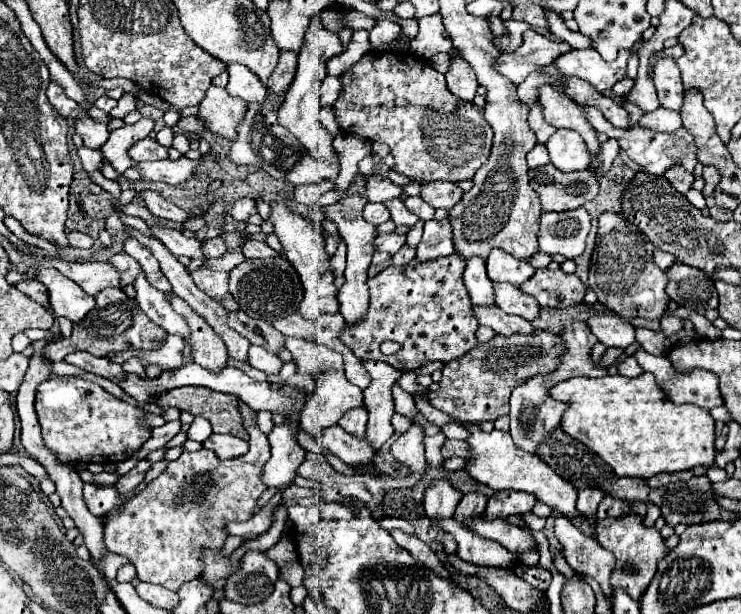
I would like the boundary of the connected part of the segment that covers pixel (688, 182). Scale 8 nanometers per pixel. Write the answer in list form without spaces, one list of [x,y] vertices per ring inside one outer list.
[[[671,169],[671,173],[665,173],[667,181],[671,181],[671,185],[679,191],[679,193],[687,193],[693,185],[693,173],[687,173],[687,169]]]

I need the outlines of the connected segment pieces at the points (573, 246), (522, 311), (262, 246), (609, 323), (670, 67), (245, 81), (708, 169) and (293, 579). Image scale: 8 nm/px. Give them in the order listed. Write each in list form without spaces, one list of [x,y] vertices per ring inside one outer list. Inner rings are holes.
[[[585,207],[567,213],[543,213],[539,225],[539,249],[547,255],[561,253],[575,259],[585,251],[585,239],[591,229],[591,215]]]
[[[495,285],[495,295],[497,295],[497,307],[501,307],[509,315],[519,315],[527,321],[533,321],[539,317],[539,303],[535,297],[525,295],[521,289],[515,289],[513,285]]]
[[[249,241],[249,243],[245,243],[243,253],[245,253],[247,259],[255,259],[255,257],[259,257],[259,259],[269,259],[269,257],[277,257],[277,255],[279,255],[277,251],[273,251],[273,249],[271,249],[267,243],[263,243],[263,241]]]
[[[595,315],[589,319],[593,335],[605,347],[629,347],[635,341],[635,329],[629,321],[615,315]]]
[[[659,59],[655,65],[655,87],[663,107],[681,109],[683,105],[683,83],[675,59]]]
[[[235,63],[227,67],[229,73],[229,83],[227,83],[227,91],[233,97],[239,97],[247,103],[263,103],[267,99],[267,87],[263,87],[261,79],[251,73],[247,67]]]
[[[705,165],[705,167],[703,167],[703,179],[705,179],[705,195],[709,197],[709,195],[715,191],[717,183],[721,181],[719,169],[713,167],[713,165]]]
[[[291,563],[289,567],[283,569],[281,577],[283,577],[291,587],[299,587],[299,585],[303,585],[303,567],[297,565],[297,563]]]

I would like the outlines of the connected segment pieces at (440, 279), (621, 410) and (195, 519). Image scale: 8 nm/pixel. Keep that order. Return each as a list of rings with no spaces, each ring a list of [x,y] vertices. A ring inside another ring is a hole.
[[[457,253],[431,261],[411,259],[403,267],[383,269],[367,281],[371,291],[367,315],[353,325],[345,325],[339,339],[361,361],[383,361],[399,371],[415,371],[431,361],[449,363],[461,357],[477,345],[475,333],[479,329],[471,297],[463,285],[463,271],[465,259]],[[387,339],[401,343],[401,351],[389,357],[383,355],[379,345]]]
[[[643,373],[633,379],[623,375],[605,375],[597,379],[575,377],[559,383],[551,393],[555,399],[569,403],[569,409],[561,421],[563,429],[567,429],[567,435],[595,451],[607,465],[613,467],[615,473],[619,473],[619,477],[649,479],[659,473],[677,473],[697,465],[711,467],[715,463],[715,419],[707,409],[697,405],[675,405],[669,401],[651,373]]]
[[[247,427],[249,450],[243,457],[221,461],[209,449],[181,453],[167,469],[139,491],[119,515],[105,517],[105,547],[125,555],[137,569],[139,581],[161,585],[169,591],[201,577],[203,549],[221,549],[229,521],[245,521],[257,509],[257,499],[267,489],[261,475],[269,461],[271,445],[257,427]]]

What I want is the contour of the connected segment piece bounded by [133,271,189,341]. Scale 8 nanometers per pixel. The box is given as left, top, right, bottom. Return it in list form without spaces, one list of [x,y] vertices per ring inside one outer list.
[[[143,271],[135,277],[133,287],[135,287],[135,291],[137,291],[135,301],[139,303],[141,311],[143,311],[151,321],[155,321],[155,323],[157,323],[159,327],[163,327],[167,333],[179,333],[179,335],[183,335],[185,341],[189,341],[189,337],[187,337],[187,323],[183,321],[183,317],[179,317],[179,315],[171,309],[171,303],[165,299],[165,293],[159,293],[157,289],[153,289],[153,287],[147,283]]]

